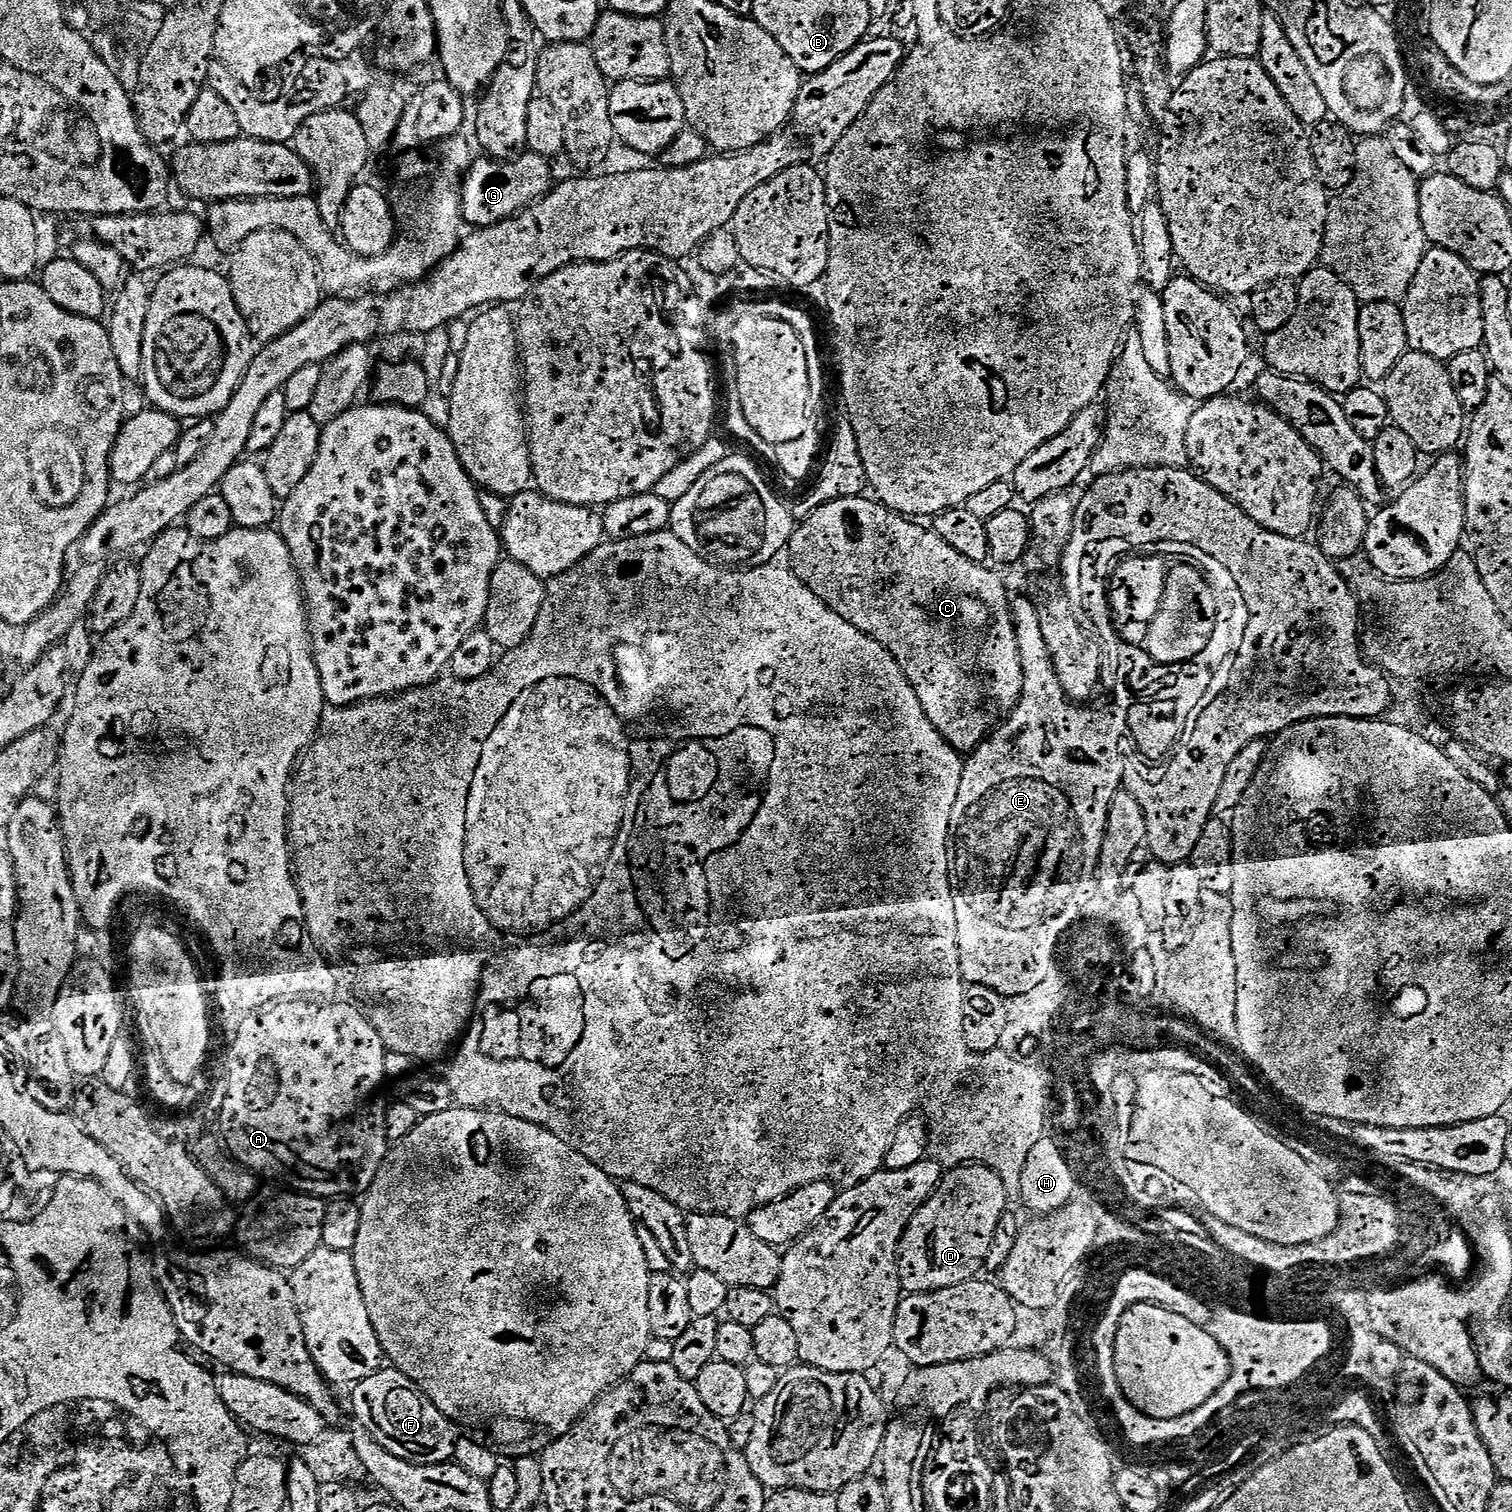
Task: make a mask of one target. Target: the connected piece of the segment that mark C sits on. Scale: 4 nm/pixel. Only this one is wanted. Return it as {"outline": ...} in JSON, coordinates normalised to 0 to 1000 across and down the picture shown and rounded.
{"outline":[[[573,327],[556,328],[555,331],[550,331],[548,333],[544,334],[538,337],[535,341],[528,345],[528,349],[524,351],[523,357],[521,358],[520,368],[522,368],[522,375],[530,386],[535,389],[549,403],[554,405],[562,414],[570,417],[585,428],[594,438],[594,440],[599,446],[602,454],[604,454],[604,459],[607,459],[607,464],[610,464],[610,470],[612,470],[612,475],[623,485],[623,488],[628,493],[632,497],[642,499],[646,493],[657,483],[659,479],[659,468],[661,474],[666,474],[672,468],[676,459],[677,446],[676,446],[676,438],[674,435],[673,422],[671,421],[671,411],[669,408],[669,401],[668,392],[664,390],[664,386],[655,378],[655,375],[650,373],[642,372],[640,369],[636,369],[628,358],[623,358],[620,353],[616,349],[610,349],[610,346],[600,341],[595,341],[590,339],[586,334],[579,329]]]}

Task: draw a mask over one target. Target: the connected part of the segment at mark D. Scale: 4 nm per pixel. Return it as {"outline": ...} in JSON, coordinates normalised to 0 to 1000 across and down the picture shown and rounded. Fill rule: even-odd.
{"outline":[[[645,769],[638,771],[638,772],[632,772],[630,775],[625,774],[620,788],[604,803],[595,819],[595,851],[599,855],[617,854],[628,852],[644,846],[651,838],[651,833],[655,829],[655,823],[657,821],[658,813],[661,812],[661,807],[664,802],[667,801],[668,787],[656,772]]]}

